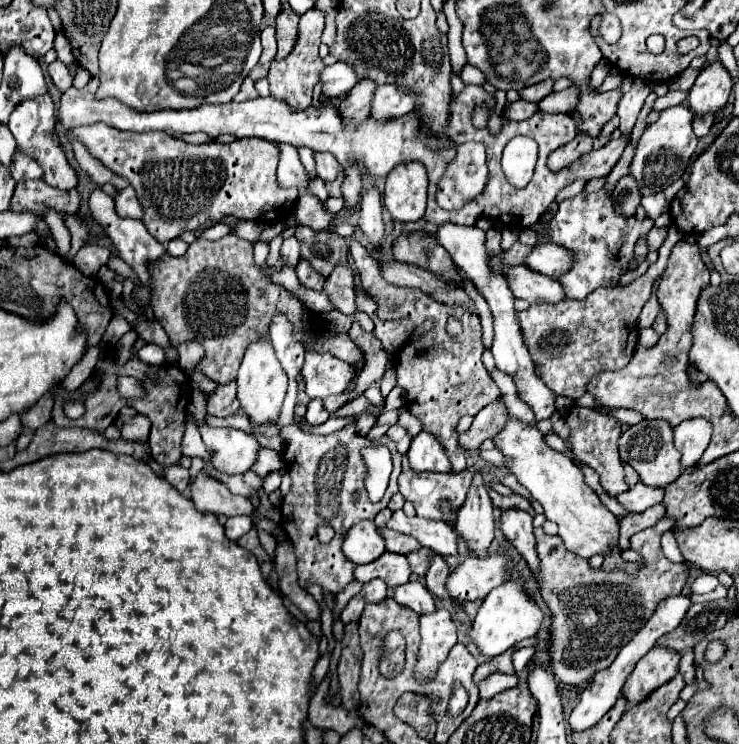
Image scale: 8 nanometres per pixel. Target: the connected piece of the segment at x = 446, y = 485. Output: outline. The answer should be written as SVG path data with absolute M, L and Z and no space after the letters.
M402 456L402 474L398 478L398 486L400 494L414 504L418 516L450 522L454 516L442 514L440 500L448 498L452 508L458 510L466 498L470 480L472 480L470 470L462 470L462 474L452 474L452 472L412 474L412 470L408 470L406 456Z

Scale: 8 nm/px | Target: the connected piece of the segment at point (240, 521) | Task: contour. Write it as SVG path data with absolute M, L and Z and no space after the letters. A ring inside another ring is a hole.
M232 516L228 518L228 522L224 524L226 528L226 536L230 540L238 540L242 534L246 534L252 528L252 518L250 516Z

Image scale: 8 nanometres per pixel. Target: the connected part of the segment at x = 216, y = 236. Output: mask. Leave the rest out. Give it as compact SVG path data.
M216 224L216 226L212 226L212 228L204 230L200 236L196 237L195 241L200 238L206 240L220 240L221 238L224 238L228 232L230 232L230 228L228 228L226 224Z

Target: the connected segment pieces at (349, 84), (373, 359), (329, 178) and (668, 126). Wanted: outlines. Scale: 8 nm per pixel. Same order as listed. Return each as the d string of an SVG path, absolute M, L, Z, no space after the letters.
M336 62L332 66L326 66L322 76L322 98L338 98L346 96L348 90L352 90L358 84L358 76L352 66L346 62Z
M354 322L354 340L358 340L358 346L362 348L362 352L364 352L364 356L366 356L366 364L364 364L364 368L358 372L356 388L354 388L350 394L346 392L346 394L338 396L338 402L332 402L330 396L324 400L324 406L326 406L330 412L334 412L334 410L340 408L342 404L346 404L348 398L354 400L354 398L362 396L364 390L366 390L372 382L380 380L382 374L392 366L392 364L390 364L390 354L384 350L382 342L380 342L374 334L364 332L358 322Z
M314 152L314 160L316 160L316 170L318 170L318 176L324 180L324 182L334 182L338 172L340 172L340 164L336 162L336 158L332 158L332 154L328 152Z
M678 104L678 106L662 110L660 118L644 130L644 134L636 146L632 164L630 164L630 174L640 184L642 194L646 196L650 192L660 192L664 188L658 182L660 178L672 178L672 182L680 180L682 174L686 172L690 156L694 154L696 142L698 142L698 138L692 132L692 112L688 108Z

